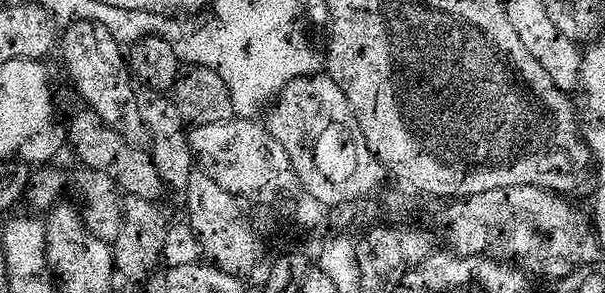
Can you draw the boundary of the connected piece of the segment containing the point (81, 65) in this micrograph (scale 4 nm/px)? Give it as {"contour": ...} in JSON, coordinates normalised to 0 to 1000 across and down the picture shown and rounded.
{"contour":[[[126,75],[96,137],[96,177],[106,201],[106,232],[126,297],[126,314],[140,341],[144,365],[182,444],[188,444],[213,491],[225,498],[240,474],[235,389],[228,389],[226,304],[213,249],[202,157],[167,82]]]}

